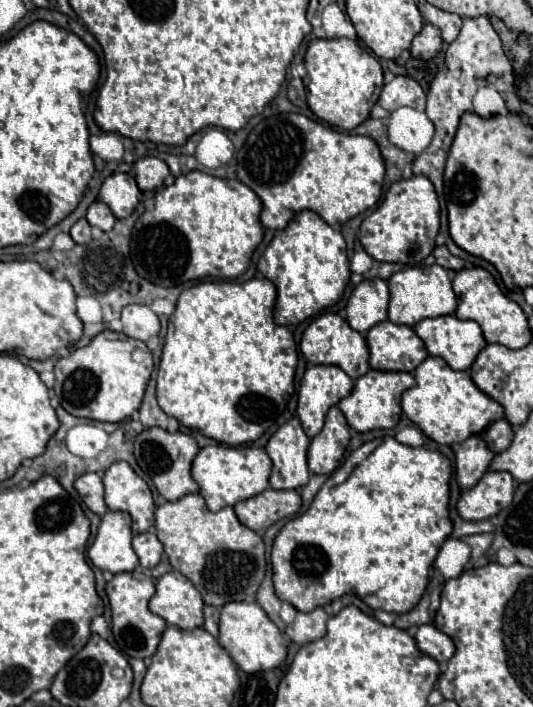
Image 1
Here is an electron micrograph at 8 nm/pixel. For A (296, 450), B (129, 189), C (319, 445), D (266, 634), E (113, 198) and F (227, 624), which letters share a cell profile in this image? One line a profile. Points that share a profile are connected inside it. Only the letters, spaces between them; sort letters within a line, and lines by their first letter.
A
B E
C
D F

